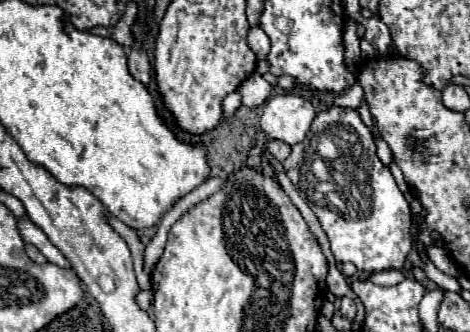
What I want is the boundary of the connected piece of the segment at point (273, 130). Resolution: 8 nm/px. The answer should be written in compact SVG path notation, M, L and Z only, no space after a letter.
M275 95L265 105L261 129L269 139L295 145L305 139L313 119L315 111L307 99L297 95Z

